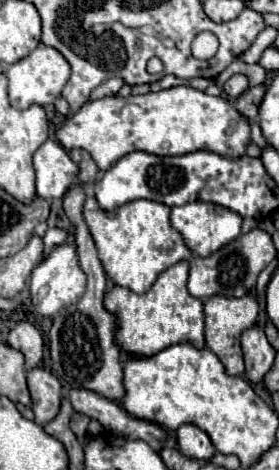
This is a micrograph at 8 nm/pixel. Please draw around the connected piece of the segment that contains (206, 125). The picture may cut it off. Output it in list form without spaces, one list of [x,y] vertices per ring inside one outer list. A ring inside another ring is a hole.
[[[173,86],[143,96],[105,96],[101,100],[87,100],[73,116],[55,126],[55,136],[65,150],[87,150],[103,172],[135,150],[157,156],[183,156],[197,150],[209,150],[235,158],[245,154],[245,146],[251,140],[247,118],[243,118],[227,98],[207,96],[191,86]]]

